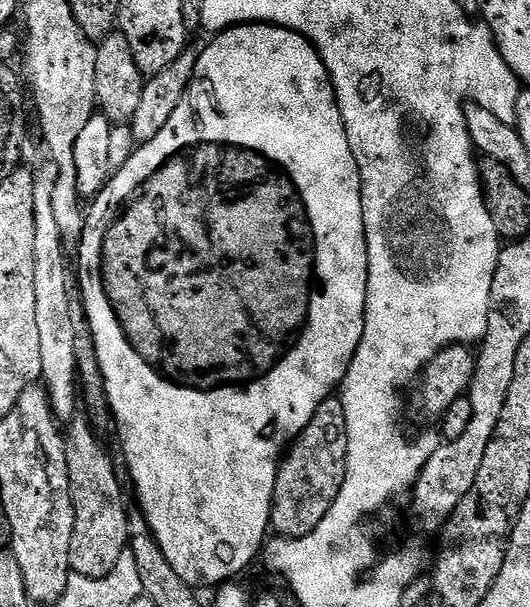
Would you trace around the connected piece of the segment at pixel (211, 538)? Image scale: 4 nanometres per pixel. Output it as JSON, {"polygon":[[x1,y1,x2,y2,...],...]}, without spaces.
{"polygon":[[248,22,248,23,245,23,245,24,241,24,241,25,238,25,238,26,236,26,236,27,234,27,234,28,229,28,229,29,227,29,227,31,226,31,226,32,221,32,221,33,218,33,218,35,216,35,216,36,215,36,215,37,214,37,214,39,212,39,212,40,215,40,215,41,213,41,213,42,212,42,212,44,211,44,211,45,209,45,209,46,208,46,208,48,207,48,207,49,206,49,206,48,205,48,205,47,204,47,204,48,203,48,203,49,202,49,202,52,201,52,201,55,200,55,200,57,199,57,199,67,198,67,198,69,197,69,197,78,196,78,196,79,194,79,194,80,192,80,192,81,191,81,191,87,190,87,190,89,189,89,189,94,188,94,188,96,187,96,187,97,186,97,186,98,185,98,185,99,183,99,183,102,182,102,182,104,179,104,179,105,178,105,178,106,177,106,177,110,176,110,176,111,175,111,175,118,174,118,174,120,171,120,171,121,170,121,170,122,169,122,169,126,168,126,168,127,167,127,167,128,166,128,166,129,165,129,165,130,161,130,161,134,160,134,160,135,159,135,159,136,158,136,158,137,157,137,157,138,153,138,153,139,152,139,152,140,150,140,150,142,149,142,149,143,147,143,147,144,144,144,144,145,142,145,142,148,141,148,141,150,139,150,139,151,136,151,136,152,135,152,135,154,134,154,134,157,133,157,133,158,132,158,132,159,131,159,131,160,130,160,130,161,128,161,128,163,127,163,127,164,125,164,125,165,123,165,123,166,121,166,121,168,120,168,120,169,119,169,119,171,118,171,118,172,117,172,117,174,115,174,115,175,112,175,112,176,111,176,111,177,110,177,110,180,109,180,109,182,108,182,108,183,106,183,106,184,105,184,105,185,104,185,104,187,103,187,103,191,102,191,102,193,101,193,101,198,99,198,99,199,96,199,96,200,95,200,95,201,94,201,94,203,96,203,96,204,95,204,95,216,91,216,91,215,88,215,88,216,87,216,87,217,86,217,86,220,85,220,85,223,84,223,84,225,83,225,83,241,81,241,81,243,80,243,80,244,79,244,79,247,78,247,78,249,77,249,77,255,79,255,79,264,77,264,77,271,78,271,78,275,79,275,79,280,80,280,80,288,81,288,81,290,82,290,82,291,83,291,83,302,84,302,84,310,86,310,86,312,87,312,87,320,88,320,88,324,89,324,89,326,90,326,90,327,91,327,91,334,92,334,92,340,93,340,93,342,94,342,94,343,95,343,95,344,96,344,96,352,97,352,97,358,98,358,98,359,99,359,99,362,100,362,100,370,101,370,101,374,102,374,102,375,103,375,103,376,104,376,104,384,105,384,105,390,106,390,106,391,107,391,107,396,108,396,108,402,109,402,109,404,110,404,110,407,111,407,111,414,112,414,112,416,113,416,113,417,114,417,114,427,115,427,115,428,116,428,116,429,117,429,117,435,118,435,118,434,119,434,119,440,120,440,120,442,121,442,121,443,123,443,123,456,124,456,124,458,125,458,125,459,127,459,127,468,128,468,128,470,129,470,129,471,131,471,131,480,132,480,132,482,133,482,133,483,135,483,135,492,136,492,136,494,137,494,137,495,139,495,139,497,137,497,137,503,138,503,138,505,139,505,139,507,140,507,140,508,142,508,142,509,143,509,143,517,144,517,144,518,145,518,145,519,146,519,146,520,147,520,147,524,148,524,148,525,149,525,149,526,150,526,150,527,151,527,151,532,152,532,152,533,153,533,153,535,154,535,154,536,155,536,155,537,156,537,156,538,157,538,157,542,158,542,158,543,159,543,159,545,160,545,160,546,161,546,161,550,165,550,165,558,169,558,169,566,173,566,173,570,177,570,177,575,178,575,178,576,179,576,179,577,181,577,181,578,185,578,185,582,189,582,189,583,190,583,190,584,191,584,191,586,192,586,192,588,194,588,194,589,196,589,196,590,203,590,203,587,205,587,205,586,206,586,206,584,215,584,215,585,214,585,214,586,222,586,222,585,224,585,224,584,226,584,226,583,228,583,228,582,231,582,231,581,234,581,234,580,235,580,235,579,236,579,236,578,239,578,239,575,241,575,241,574,242,574,242,572,243,572,243,571,245,571,245,570,246,570,246,568,247,568,247,567,249,567,249,566,250,566,250,564,251,564,251,563,253,563,253,562,254,562,254,560,255,560,255,559,257,559,257,558,258,558,258,556,259,556,259,559,260,559,260,556,261,556,261,553,262,553,262,552,263,552,263,551,264,551,264,548,265,548,265,545,266,545,266,543,267,543,267,541,268,541,268,539,269,539,269,529,270,529,270,528,271,528,271,503,272,503,272,502,273,502,273,490,274,490,274,489,275,489,275,479,276,479,276,478,277,478,277,474,278,474,278,473,279,473,279,461,280,461,280,459,281,459,281,457,282,457,282,456,283,456,283,455,284,455,284,452,285,452,285,449,286,449,286,448,287,448,287,447,288,447,288,445,290,445,290,444,291,444,291,443,292,443,292,441,294,441,294,439,295,439,295,437,297,437,297,436,299,436,299,435,300,435,300,434,302,434,302,433,303,433,303,431,304,431,304,430,305,430,305,426,309,426,309,422,310,422,310,421,311,421,311,419,312,419,312,418,313,418,313,414,317,414,317,406,321,406,321,402,325,402,325,401,326,401,326,400,330,400,330,399,332,399,332,396,333,396,333,393,334,393,334,392,331,392,331,391,333,391,333,390,334,390,334,388,335,388,335,391,336,391,336,389,338,389,338,388,339,388,339,387,340,387,340,385,342,385,342,382,343,382,343,379,344,379,344,378,345,378,345,374,346,374,346,373,347,373,347,371,348,371,348,370,349,370,349,366,350,366,350,365,351,365,351,363,352,363,352,362,353,362,353,354,354,354,354,353,355,353,355,351,356,351,356,350,357,350,357,346,358,346,358,345,359,345,359,343,360,343,360,342,361,342,361,334,362,334,362,333,363,333,363,331,364,331,364,330,365,330,365,298,366,298,366,297,367,297,367,235,366,235,366,234,365,234,365,218,364,218,364,217,363,217,363,187,362,187,362,186,361,186,361,174,360,174,360,173,359,173,359,167,358,167,358,166,357,166,357,158,356,158,356,157,355,157,355,151,354,151,354,150,352,150,352,148,351,148,351,147,350,147,350,146,349,146,349,138,348,138,348,137,347,137,347,131,346,131,346,130,345,130,345,122,344,122,344,121,343,121,343,119,342,119,342,118,341,118,341,110,340,110,340,109,339,109,339,103,338,103,338,102,337,102,337,98,336,98,336,97,335,97,335,87,333,87,333,85,332,85,332,84,331,84,331,75,329,75,329,74,328,74,328,73,327,73,327,67,326,67,326,66,325,66,325,62,324,62,324,61,323,61,323,59,321,59,321,57,319,57,319,52,318,52,318,51,317,51,317,49,315,49,315,46,314,46,314,44,312,44,312,43,311,43,311,41,310,41,310,40,306,40,306,39,305,39,305,38,304,38,304,37,303,37,303,35,301,35,301,33,299,33,299,32,294,32,294,31,293,31,293,30,289,30,289,29,288,29,288,28,279,28,279,27,277,27,277,25,275,25,275,24,256,24,256,23,254,23,254,22]]}

